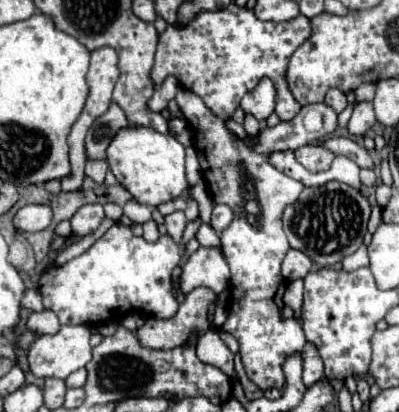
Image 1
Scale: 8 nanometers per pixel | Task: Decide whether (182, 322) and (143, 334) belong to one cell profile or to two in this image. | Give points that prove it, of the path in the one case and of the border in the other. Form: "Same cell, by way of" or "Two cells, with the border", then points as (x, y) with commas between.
Same cell, by way of (165, 339)

